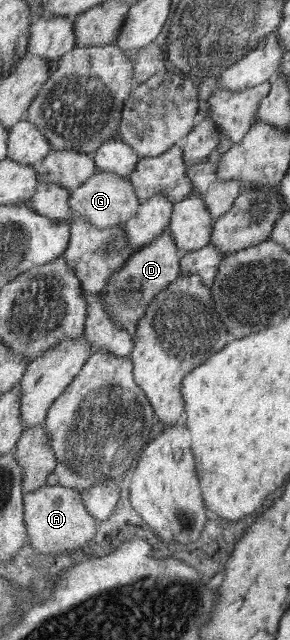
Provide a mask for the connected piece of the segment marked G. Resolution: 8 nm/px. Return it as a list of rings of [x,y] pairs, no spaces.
[[[96,172],[81,187],[71,192],[70,204],[74,216],[82,215],[97,228],[108,228],[115,225],[123,226],[124,223],[130,221],[139,210],[142,201],[135,192],[135,186],[133,186],[130,176]]]

